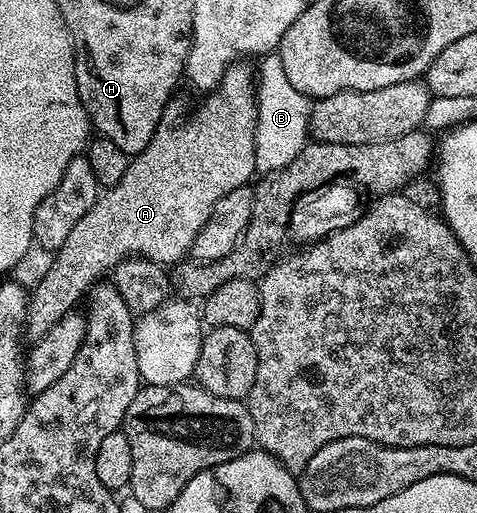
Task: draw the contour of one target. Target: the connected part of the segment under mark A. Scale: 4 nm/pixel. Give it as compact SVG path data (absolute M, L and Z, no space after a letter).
M232 68L225 72L218 86L206 95L207 98L180 126L174 126L170 120L159 123L155 129L153 140L147 147L131 158L129 168L125 168L125 176L117 180L113 187L104 189L99 198L77 220L73 232L61 248L54 251L51 267L39 278L39 283L29 290L27 299L27 324L25 334L34 340L45 336L57 320L72 313L79 302L79 297L86 295L100 281L102 274L110 275L117 264L126 258L144 258L150 262L179 264L191 253L193 240L209 220L213 213L213 204L225 196L225 192L233 192L233 188L248 185L256 177L255 168L255 126L258 122L256 106L256 79L247 70Z

